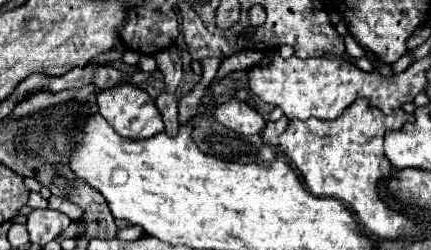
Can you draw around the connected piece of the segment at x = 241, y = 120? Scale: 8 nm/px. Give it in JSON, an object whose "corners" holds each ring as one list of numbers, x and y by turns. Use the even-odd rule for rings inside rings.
{"corners":[[239,99,219,105,215,109,215,119,221,125,225,125,237,133,243,133,243,135,259,133,265,127,265,119,255,109,251,109,247,103,239,101]]}

